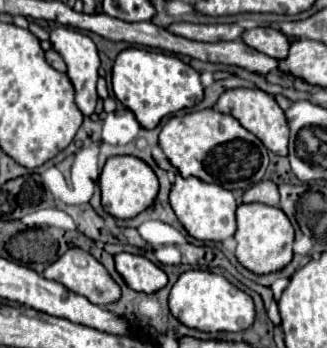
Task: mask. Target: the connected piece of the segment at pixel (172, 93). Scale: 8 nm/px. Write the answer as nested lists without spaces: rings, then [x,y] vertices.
[[[123,50],[113,64],[111,84],[115,98],[135,114],[137,122],[143,128],[155,128],[165,116],[185,108],[193,108],[203,100],[203,84],[199,80],[199,72],[193,70],[189,64],[181,62],[177,56],[155,50]]]

